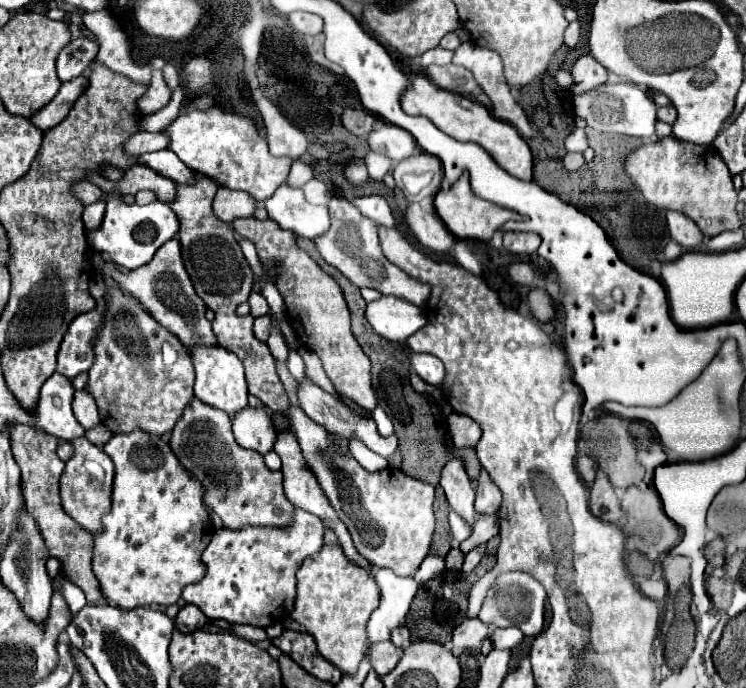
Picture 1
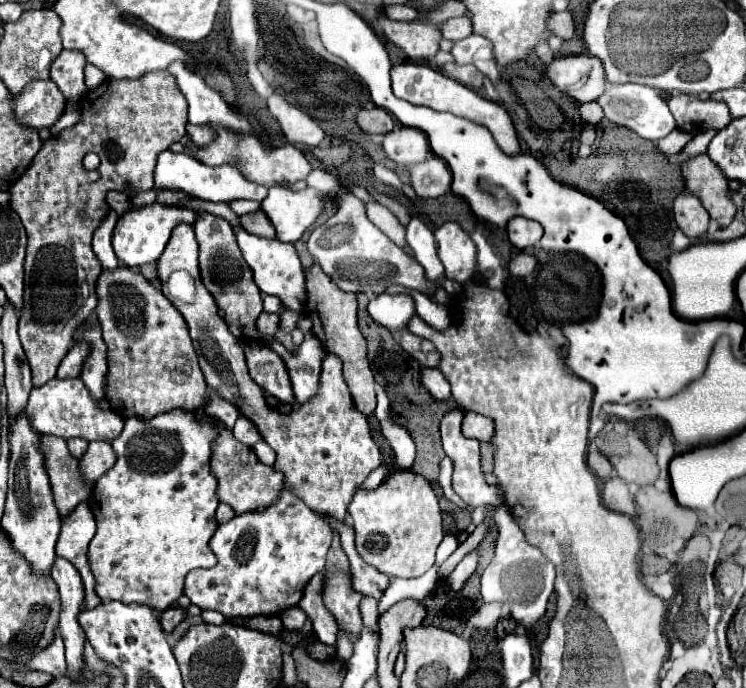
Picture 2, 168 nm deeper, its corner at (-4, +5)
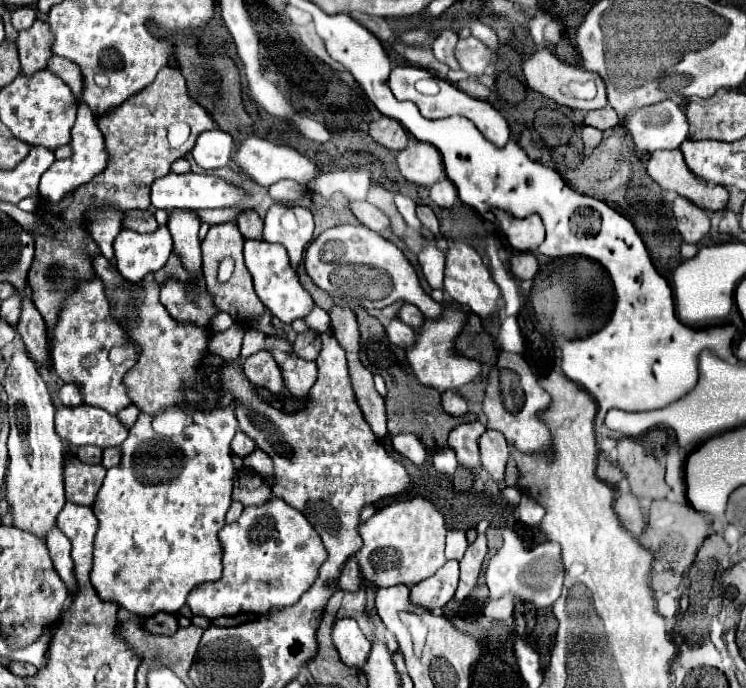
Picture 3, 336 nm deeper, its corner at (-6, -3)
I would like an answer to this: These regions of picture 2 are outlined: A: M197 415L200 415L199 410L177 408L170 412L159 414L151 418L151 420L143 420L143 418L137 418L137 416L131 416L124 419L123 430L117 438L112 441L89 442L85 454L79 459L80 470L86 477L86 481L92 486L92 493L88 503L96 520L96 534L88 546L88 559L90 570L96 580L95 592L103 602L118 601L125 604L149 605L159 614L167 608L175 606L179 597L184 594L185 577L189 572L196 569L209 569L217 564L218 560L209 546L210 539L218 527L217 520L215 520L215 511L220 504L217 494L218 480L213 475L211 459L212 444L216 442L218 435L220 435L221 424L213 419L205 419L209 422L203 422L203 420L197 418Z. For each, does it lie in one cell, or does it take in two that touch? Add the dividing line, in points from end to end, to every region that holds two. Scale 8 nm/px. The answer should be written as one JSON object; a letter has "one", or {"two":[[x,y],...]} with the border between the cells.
{"A":{"two":[[110,441],[115,454],[115,461],[94,482],[93,487]]}}

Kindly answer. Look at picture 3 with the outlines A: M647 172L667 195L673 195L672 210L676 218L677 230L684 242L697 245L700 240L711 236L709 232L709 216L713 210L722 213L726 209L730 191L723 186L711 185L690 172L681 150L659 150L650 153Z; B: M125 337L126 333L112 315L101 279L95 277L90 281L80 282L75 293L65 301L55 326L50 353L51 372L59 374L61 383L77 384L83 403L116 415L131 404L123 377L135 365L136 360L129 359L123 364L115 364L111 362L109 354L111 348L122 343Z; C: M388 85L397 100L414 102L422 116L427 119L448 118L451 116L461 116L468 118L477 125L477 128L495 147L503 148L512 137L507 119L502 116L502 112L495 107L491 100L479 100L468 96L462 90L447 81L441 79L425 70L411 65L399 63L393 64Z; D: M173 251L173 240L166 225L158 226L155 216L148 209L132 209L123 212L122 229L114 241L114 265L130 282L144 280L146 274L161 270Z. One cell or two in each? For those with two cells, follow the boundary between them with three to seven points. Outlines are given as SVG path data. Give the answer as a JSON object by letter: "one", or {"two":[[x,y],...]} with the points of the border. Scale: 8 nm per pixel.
{"A":{"two":[[673,195],[679,194],[688,197],[698,207],[702,207],[709,213]]},"B":"one","C":"one","D":{"two":[[158,227],[150,232],[140,232],[126,227],[122,228]]}}

